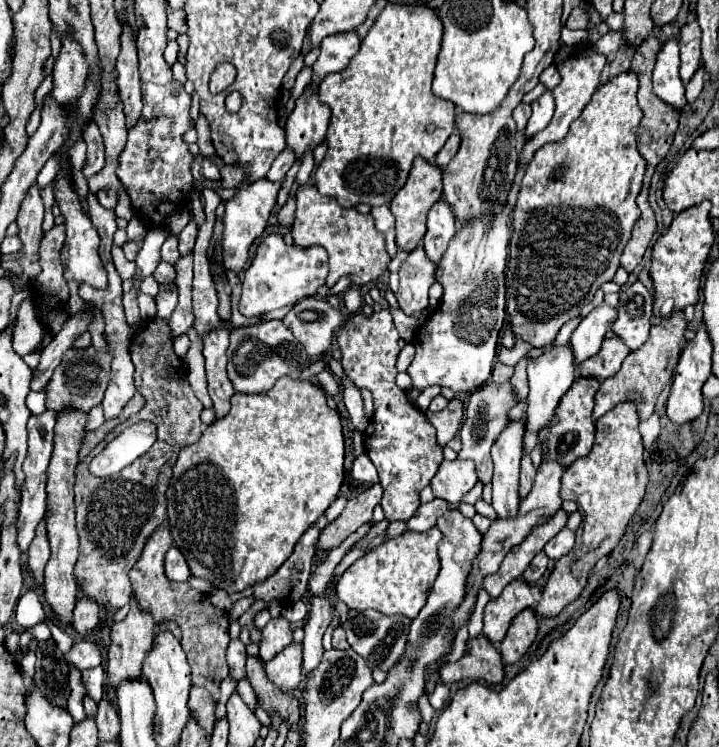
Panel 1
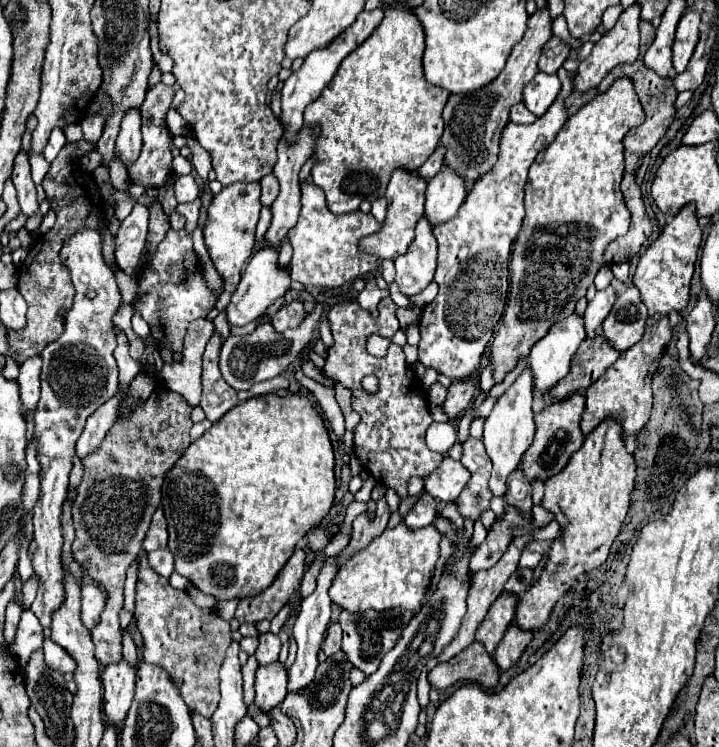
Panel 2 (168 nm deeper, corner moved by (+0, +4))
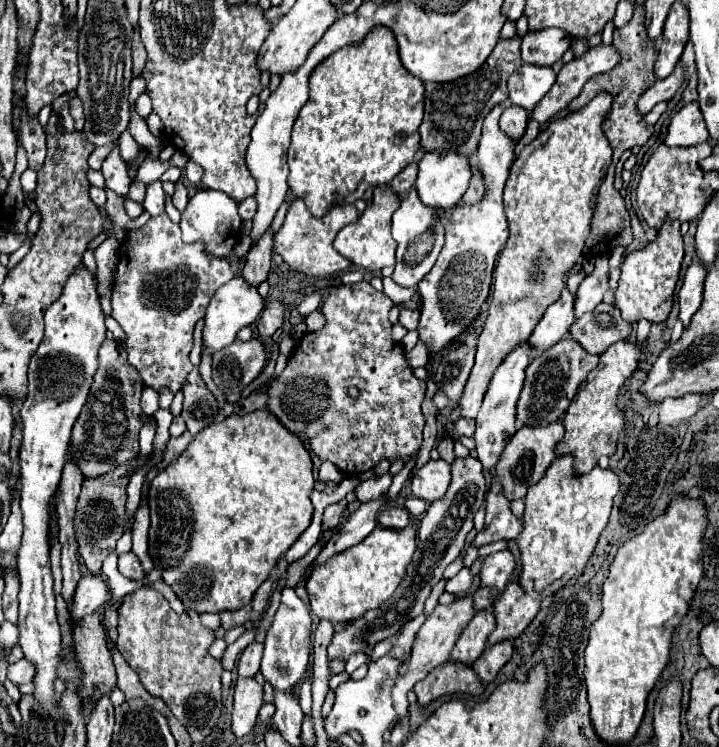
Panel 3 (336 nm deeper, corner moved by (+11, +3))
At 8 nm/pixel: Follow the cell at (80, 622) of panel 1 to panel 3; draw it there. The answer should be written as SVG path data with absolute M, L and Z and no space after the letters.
M86 574L78 582L76 594L74 594L74 608L72 618L84 618L92 612L96 612L104 602L108 600L108 586L100 574Z

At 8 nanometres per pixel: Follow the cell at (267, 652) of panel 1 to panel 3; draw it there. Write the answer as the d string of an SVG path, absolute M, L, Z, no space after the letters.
M252 642L240 656L238 660L238 676L244 678L252 678L258 670L260 670L260 652L262 652L262 644Z

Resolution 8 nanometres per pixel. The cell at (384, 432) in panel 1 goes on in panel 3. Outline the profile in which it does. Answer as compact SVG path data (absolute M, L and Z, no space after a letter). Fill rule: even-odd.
M370 282L336 286L334 290L330 290L322 304L322 314L326 316L324 328L318 332L306 332L298 340L286 368L270 382L266 390L266 408L270 410L270 414L274 414L280 424L290 432L302 432L308 438L312 452L322 462L332 462L340 472L348 476L356 476L374 468L382 458L398 456L406 462L418 452L422 444L424 416L420 410L420 400L424 398L426 382L414 376L414 370L406 360L404 348L390 336L392 324L388 322L388 312L392 306L392 300L384 292L376 292ZM352 386L358 388L358 398L352 398L348 394L348 388ZM324 400L326 410L320 412L318 418L318 402Z

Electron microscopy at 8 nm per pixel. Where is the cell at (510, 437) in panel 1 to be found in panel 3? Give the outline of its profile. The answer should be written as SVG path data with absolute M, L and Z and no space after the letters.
M528 340L520 342L502 360L502 364L496 368L496 372L494 372L490 384L488 384L482 408L476 416L476 434L474 434L476 454L478 454L478 460L482 462L482 466L486 470L492 470L496 466L496 460L500 458L500 452L504 450L506 440L510 440L510 436L516 432L516 428L514 428L516 400L520 396L520 390L522 390L522 384L524 384L524 368L530 364L530 358L532 358L532 344Z

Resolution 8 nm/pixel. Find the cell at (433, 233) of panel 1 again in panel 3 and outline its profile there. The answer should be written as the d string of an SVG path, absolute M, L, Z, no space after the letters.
M430 150L424 152L424 156L418 162L418 180L416 180L416 190L420 194L420 200L426 206L434 206L438 210L450 210L454 208L460 198L464 196L468 182L470 182L470 164L468 158L456 150Z

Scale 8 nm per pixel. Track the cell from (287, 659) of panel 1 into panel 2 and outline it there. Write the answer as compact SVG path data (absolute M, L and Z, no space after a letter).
M281 661L261 665L255 675L255 705L269 711L279 705L287 695L287 669Z

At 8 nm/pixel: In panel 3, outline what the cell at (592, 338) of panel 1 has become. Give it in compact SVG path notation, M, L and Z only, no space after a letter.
M596 256L592 274L588 274L582 280L576 292L574 314L582 316L584 312L590 312L592 308L596 308L602 302L606 290L608 290L608 256Z

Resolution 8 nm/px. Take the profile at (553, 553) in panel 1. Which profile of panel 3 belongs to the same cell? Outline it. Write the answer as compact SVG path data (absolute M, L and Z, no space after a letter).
M506 550L490 554L484 558L480 574L478 574L478 584L480 588L496 588L504 590L506 582L514 570L514 556Z

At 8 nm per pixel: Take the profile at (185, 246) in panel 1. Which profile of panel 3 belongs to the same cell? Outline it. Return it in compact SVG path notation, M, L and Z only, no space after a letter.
M156 180L156 182L150 182L146 186L146 198L144 198L144 208L156 216L158 212L164 210L164 190L162 190L162 182Z

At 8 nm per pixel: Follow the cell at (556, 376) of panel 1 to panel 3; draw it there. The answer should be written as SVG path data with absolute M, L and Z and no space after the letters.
M564 288L560 298L552 306L548 306L544 316L536 324L530 336L530 344L538 350L548 350L552 344L556 344L568 334L572 320L574 320L574 294L568 288Z

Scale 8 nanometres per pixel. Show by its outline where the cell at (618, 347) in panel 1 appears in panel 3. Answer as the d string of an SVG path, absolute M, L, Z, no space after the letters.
M570 336L556 342L552 348L538 354L526 368L526 380L516 404L516 420L520 426L546 426L560 420L570 406L578 384L588 376L588 372L598 364L598 356L592 356L576 344Z

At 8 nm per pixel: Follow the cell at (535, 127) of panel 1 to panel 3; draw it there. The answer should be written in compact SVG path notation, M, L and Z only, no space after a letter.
M522 64L510 78L508 90L510 100L524 110L532 112L532 108L544 98L544 94L556 82L556 72L550 66L536 66L536 64Z

